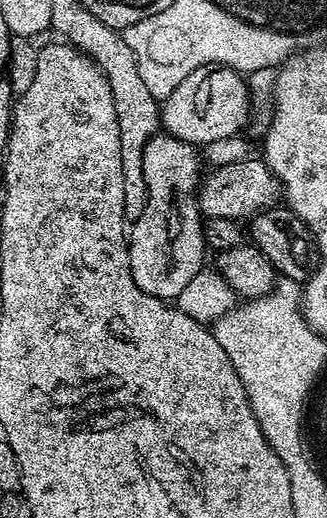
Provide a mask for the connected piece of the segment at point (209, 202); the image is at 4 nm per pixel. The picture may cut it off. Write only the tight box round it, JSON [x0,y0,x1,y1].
[196,158,280,222]

